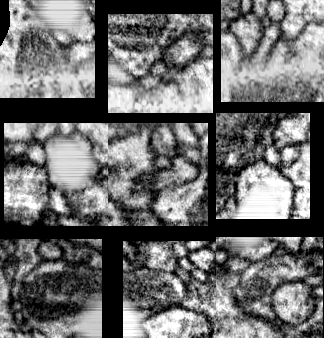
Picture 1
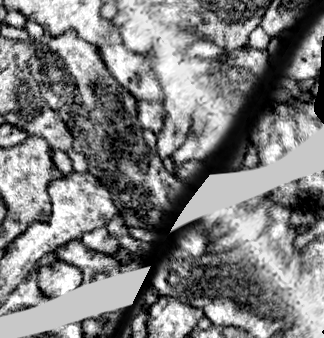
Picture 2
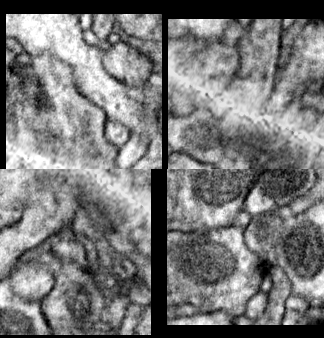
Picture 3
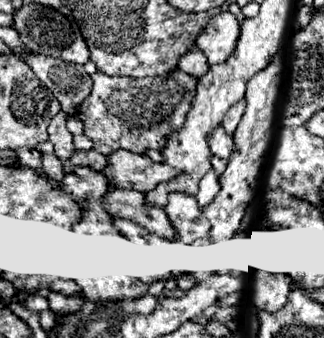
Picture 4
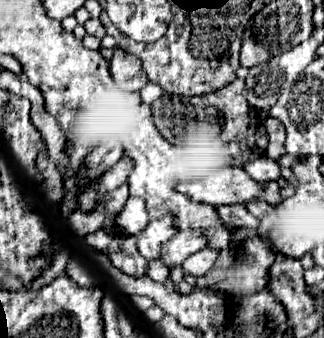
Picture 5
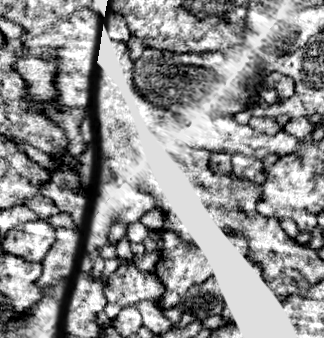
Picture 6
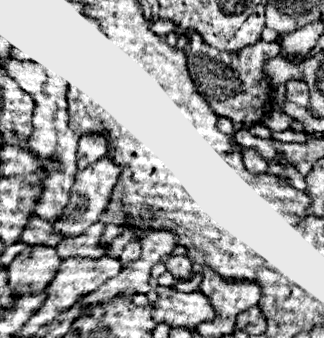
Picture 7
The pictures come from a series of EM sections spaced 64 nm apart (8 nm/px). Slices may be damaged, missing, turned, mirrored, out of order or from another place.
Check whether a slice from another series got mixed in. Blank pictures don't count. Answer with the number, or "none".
none

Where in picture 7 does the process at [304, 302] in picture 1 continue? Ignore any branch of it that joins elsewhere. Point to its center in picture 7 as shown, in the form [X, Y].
[32, 272]

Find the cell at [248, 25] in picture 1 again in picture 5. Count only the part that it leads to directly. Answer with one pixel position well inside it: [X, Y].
[127, 70]

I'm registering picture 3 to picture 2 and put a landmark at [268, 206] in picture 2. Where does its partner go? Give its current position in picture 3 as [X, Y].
[286, 86]

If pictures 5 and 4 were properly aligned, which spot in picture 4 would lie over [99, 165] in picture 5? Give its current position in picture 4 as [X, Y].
[243, 133]

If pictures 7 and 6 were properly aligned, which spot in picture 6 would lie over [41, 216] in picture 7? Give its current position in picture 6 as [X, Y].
[35, 185]

